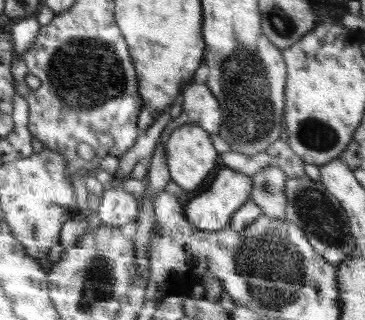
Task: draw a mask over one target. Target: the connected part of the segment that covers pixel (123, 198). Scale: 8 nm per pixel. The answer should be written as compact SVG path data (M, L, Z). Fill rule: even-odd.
M109 187L100 200L98 215L104 226L120 228L127 223L138 221L140 201L136 199L134 193L123 188Z

